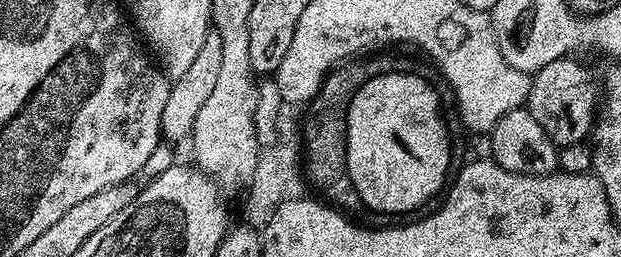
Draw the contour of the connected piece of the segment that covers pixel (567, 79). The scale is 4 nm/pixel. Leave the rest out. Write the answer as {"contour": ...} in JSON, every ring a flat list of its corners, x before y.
{"contour":[[577,58,547,62,547,66,532,73,527,107,535,122,547,130,547,138,551,138,554,144,580,144,590,135,595,124,595,113,599,108,598,81,597,84,593,81,592,74]]}

